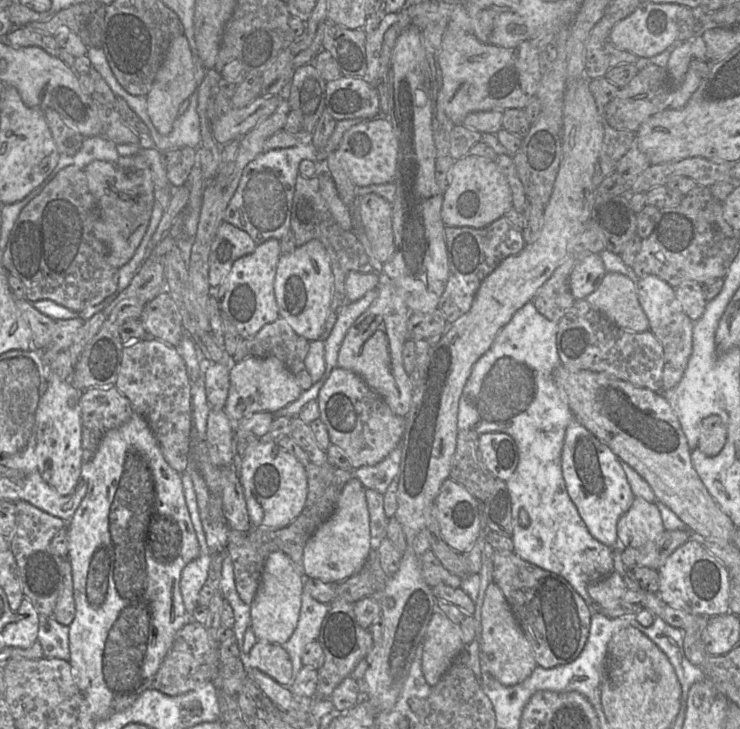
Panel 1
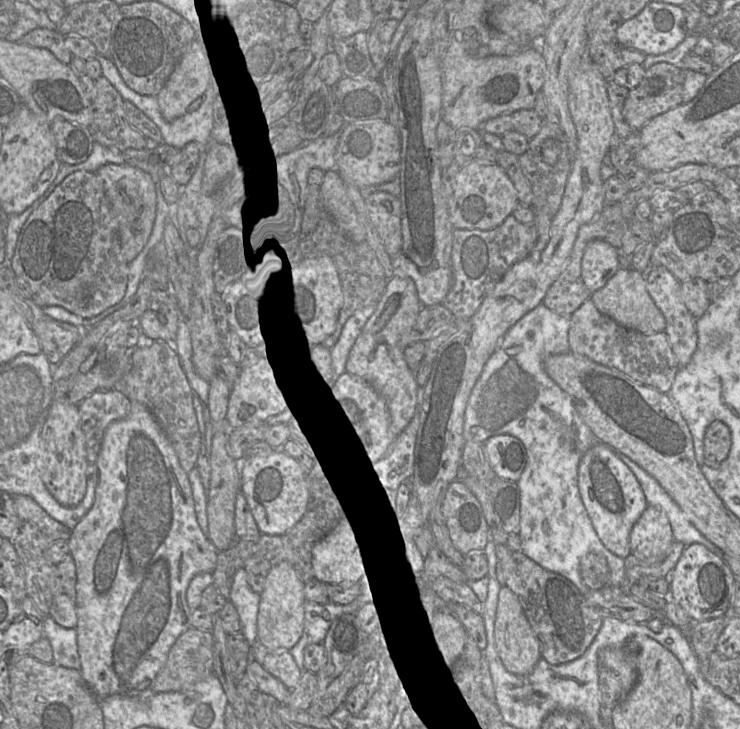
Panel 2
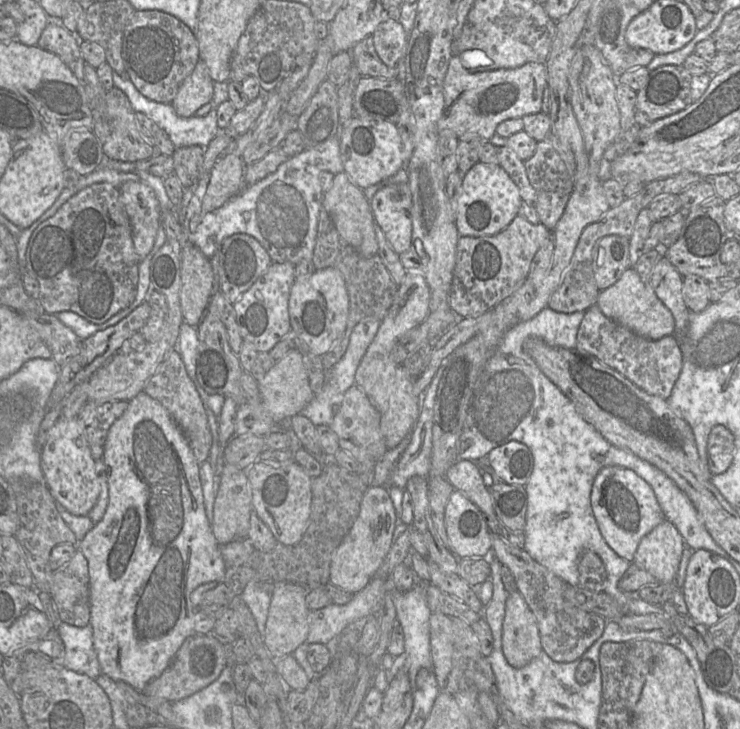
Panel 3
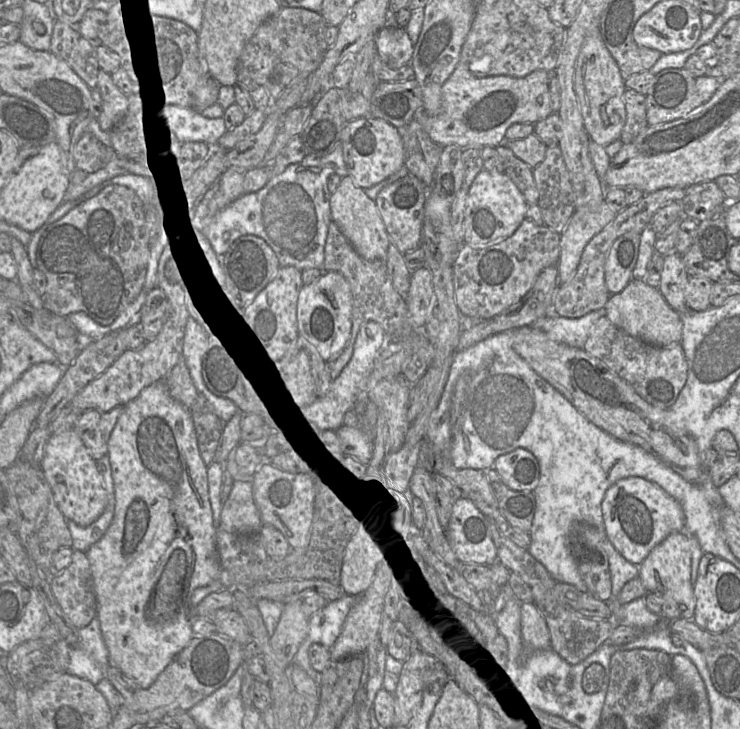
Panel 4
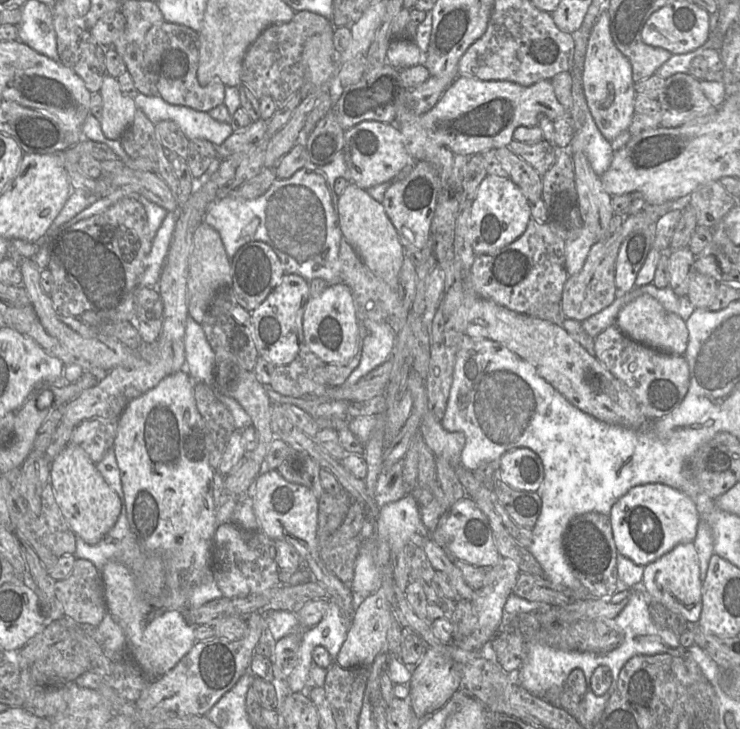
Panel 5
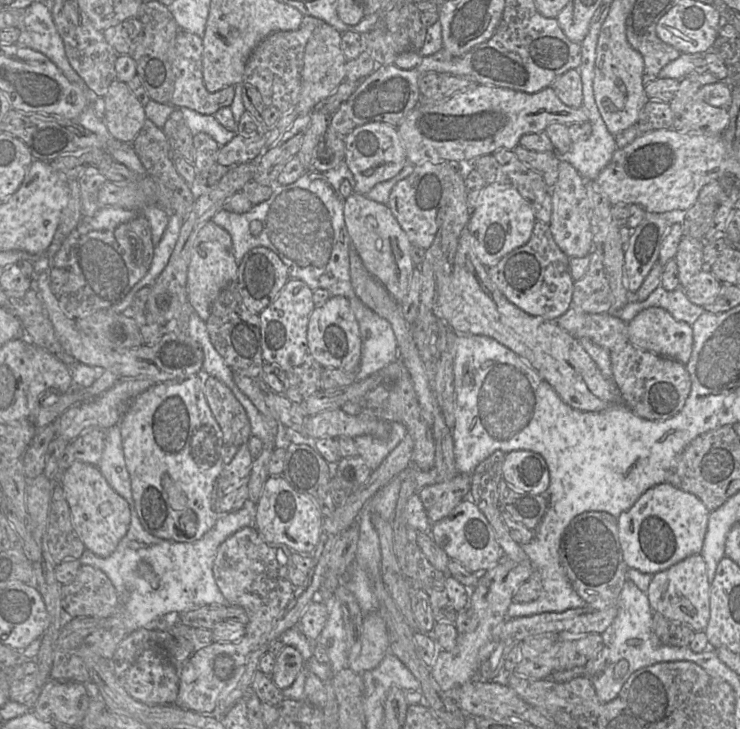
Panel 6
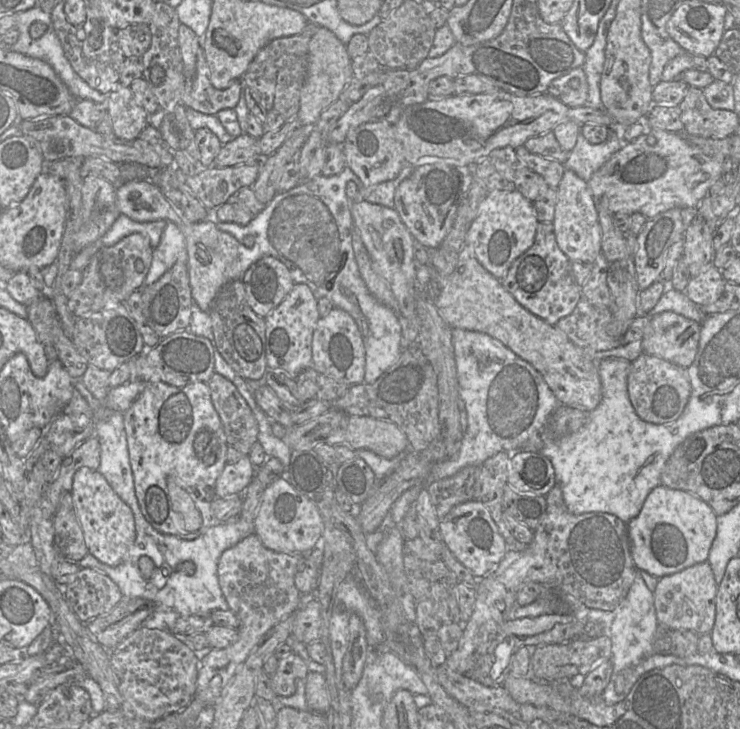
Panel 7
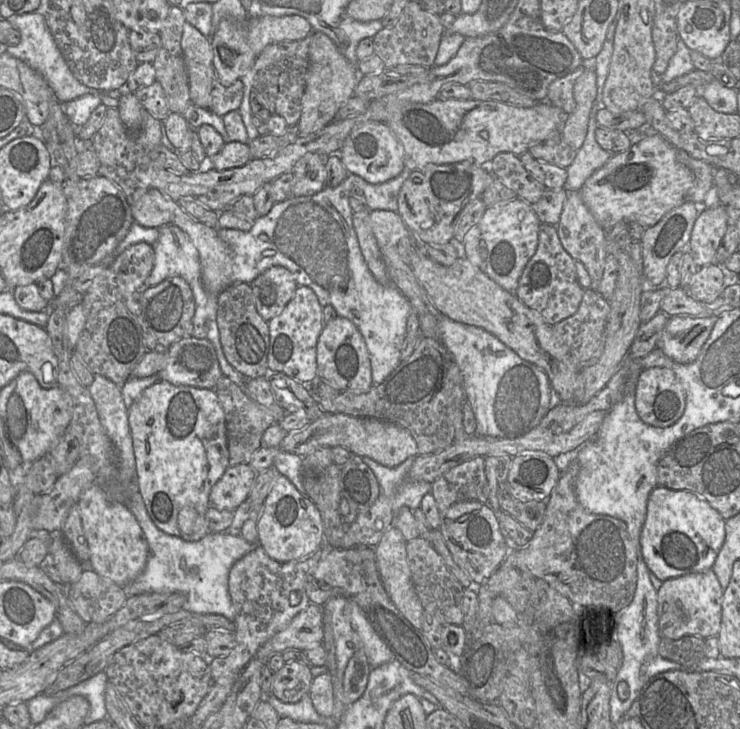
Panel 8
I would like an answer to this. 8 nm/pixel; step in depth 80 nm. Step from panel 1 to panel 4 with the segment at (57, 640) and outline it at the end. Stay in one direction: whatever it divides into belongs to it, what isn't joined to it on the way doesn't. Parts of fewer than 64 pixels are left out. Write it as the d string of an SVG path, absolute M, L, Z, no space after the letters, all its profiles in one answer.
M94 618L88 625L78 628L77 641L70 644L68 672L76 677L86 679L97 685L105 677L105 668L109 663L108 650L102 637L100 622Z

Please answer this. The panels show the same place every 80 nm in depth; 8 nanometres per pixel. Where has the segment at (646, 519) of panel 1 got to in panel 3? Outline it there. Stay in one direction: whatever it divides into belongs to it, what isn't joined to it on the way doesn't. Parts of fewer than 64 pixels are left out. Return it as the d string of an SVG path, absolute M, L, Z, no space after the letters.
M669 520L660 524L646 534L639 542L634 562L655 577L658 583L671 585L673 588L673 606L681 615L688 615L681 588L676 585L685 542Z

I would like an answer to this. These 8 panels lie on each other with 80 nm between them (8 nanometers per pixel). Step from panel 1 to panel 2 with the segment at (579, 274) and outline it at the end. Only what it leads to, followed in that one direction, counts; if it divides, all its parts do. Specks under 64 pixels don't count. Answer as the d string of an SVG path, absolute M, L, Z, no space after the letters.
M603 240L588 244L581 262L581 275L586 288L594 293L605 286L621 268L619 249Z

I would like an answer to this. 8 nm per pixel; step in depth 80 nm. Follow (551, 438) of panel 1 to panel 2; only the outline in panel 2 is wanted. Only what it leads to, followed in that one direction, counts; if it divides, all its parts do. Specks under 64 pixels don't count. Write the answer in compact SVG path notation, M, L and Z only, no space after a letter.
M540 304L519 319L502 337L491 354L470 394L464 418L465 441L483 444L497 435L512 435L525 446L527 464L516 482L520 490L521 551L544 569L570 580L582 595L590 593L580 576L580 561L588 552L602 554L609 568L608 585L625 591L625 561L609 551L599 539L586 511L578 488L578 465L583 454L599 443L582 420L570 397L546 373L543 360L547 355L569 351L569 316L563 316Z

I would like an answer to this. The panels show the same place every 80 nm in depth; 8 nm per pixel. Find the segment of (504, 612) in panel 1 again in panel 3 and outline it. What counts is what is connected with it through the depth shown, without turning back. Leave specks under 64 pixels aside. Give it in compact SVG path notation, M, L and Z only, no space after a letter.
M518 591L509 593L503 619L502 652L507 662L521 668L542 651L535 615Z

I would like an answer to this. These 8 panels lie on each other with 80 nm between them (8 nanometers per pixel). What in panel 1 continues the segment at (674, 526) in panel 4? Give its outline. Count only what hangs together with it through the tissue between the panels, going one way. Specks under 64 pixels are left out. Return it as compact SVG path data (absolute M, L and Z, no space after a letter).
M573 419L565 432L561 469L569 497L588 531L605 546L621 551L617 522L631 507L635 495L618 457L577 419Z

